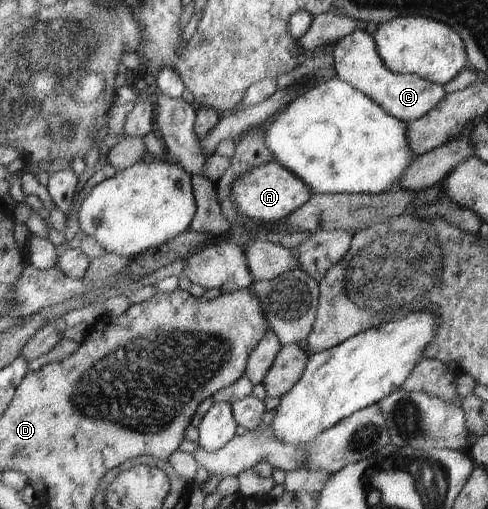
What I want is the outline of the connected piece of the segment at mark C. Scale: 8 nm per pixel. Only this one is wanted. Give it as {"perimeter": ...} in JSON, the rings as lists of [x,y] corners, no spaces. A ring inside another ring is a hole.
{"perimeter":[[[360,26],[332,45],[332,57],[334,62],[331,67],[335,70],[337,79],[364,93],[376,101],[392,118],[406,125],[435,109],[436,105],[448,94],[442,85],[432,84],[418,75],[396,74],[388,70],[376,54],[371,36]]]}

